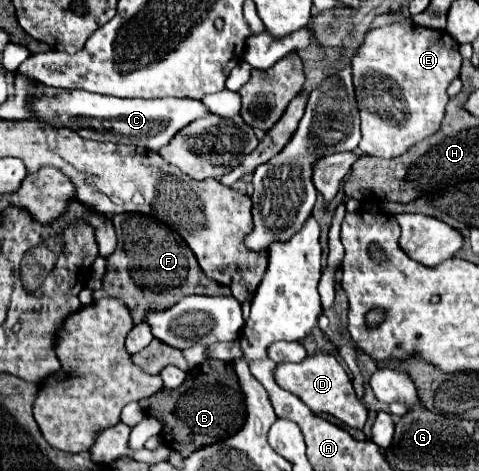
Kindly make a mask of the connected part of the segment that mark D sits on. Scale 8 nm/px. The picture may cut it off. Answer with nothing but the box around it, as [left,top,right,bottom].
[274,353,368,429]

